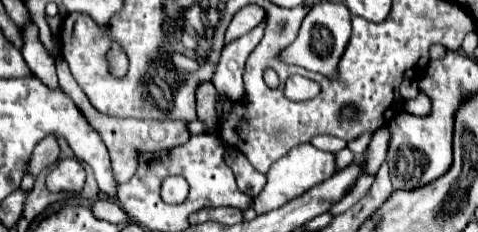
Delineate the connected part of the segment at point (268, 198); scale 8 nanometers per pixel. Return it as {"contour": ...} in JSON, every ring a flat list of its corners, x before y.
{"contour":[[303,143,299,147,293,147,287,155,277,159,271,165,271,169,267,171,267,185,263,187,263,193,257,197,257,205,253,205,253,209,257,211,257,215,279,209,281,205,289,203,291,199,303,195,313,185,325,181,333,173,335,173,335,155,333,153,321,151,321,149,313,147,311,143]]}

